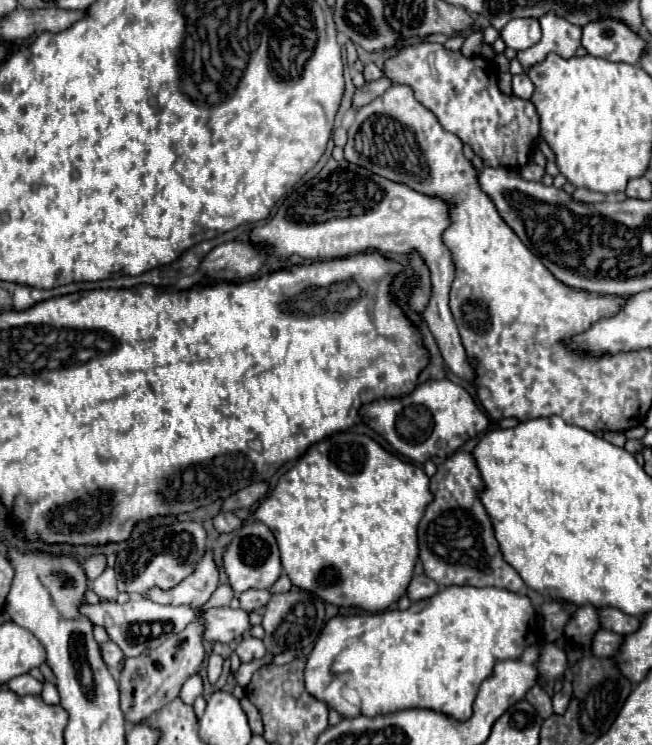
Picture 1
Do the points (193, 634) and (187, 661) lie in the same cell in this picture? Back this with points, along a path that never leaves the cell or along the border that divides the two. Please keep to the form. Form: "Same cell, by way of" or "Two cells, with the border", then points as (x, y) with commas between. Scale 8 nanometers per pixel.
Same cell, by way of (192, 648)

